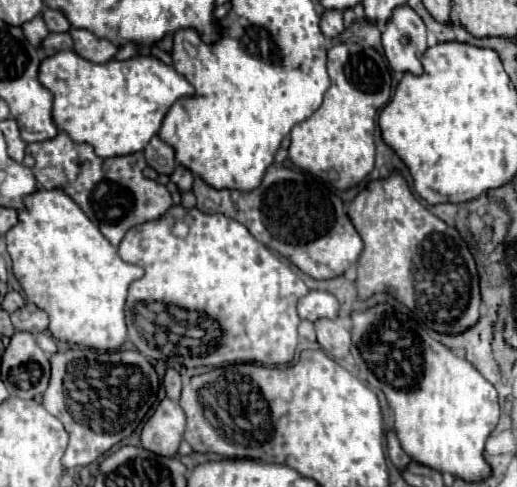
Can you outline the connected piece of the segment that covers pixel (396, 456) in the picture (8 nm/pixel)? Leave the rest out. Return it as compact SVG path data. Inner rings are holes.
M393 429L387 431L387 453L389 453L389 459L391 463L397 467L397 469L405 469L405 465L409 465L411 457L401 449L399 441L397 441L397 435Z

